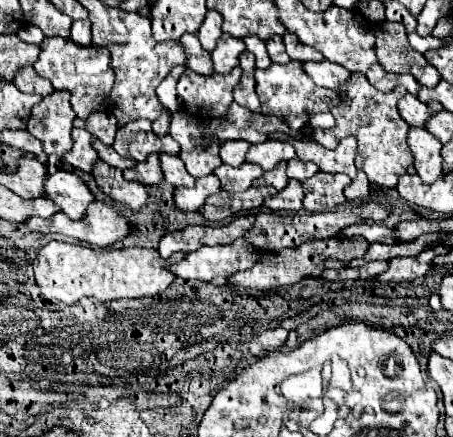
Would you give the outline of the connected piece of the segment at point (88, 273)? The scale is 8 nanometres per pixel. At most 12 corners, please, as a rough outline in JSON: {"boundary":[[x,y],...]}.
{"boundary":[[49,241],[33,263],[47,299],[165,291],[157,249]]}

